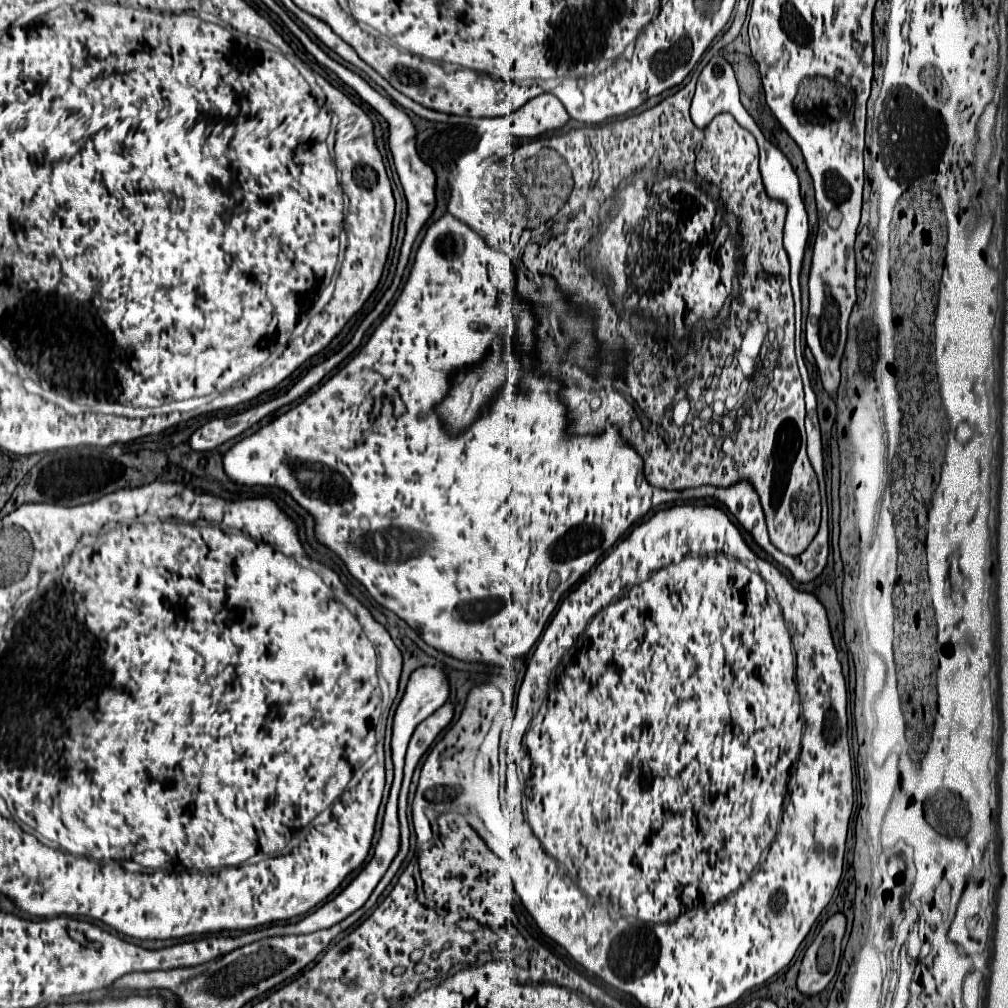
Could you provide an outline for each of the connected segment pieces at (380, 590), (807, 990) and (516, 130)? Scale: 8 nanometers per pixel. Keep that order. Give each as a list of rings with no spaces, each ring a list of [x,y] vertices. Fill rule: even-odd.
[[[445,213],[439,221],[431,223],[423,243],[417,251],[415,257],[415,265],[411,269],[411,275],[397,299],[397,303],[393,305],[393,309],[389,311],[389,315],[379,323],[379,327],[373,331],[371,339],[359,349],[359,353],[345,365],[341,367],[331,379],[327,379],[317,391],[309,393],[299,405],[291,407],[287,413],[279,415],[277,419],[273,419],[271,423],[263,425],[259,431],[255,431],[253,435],[241,439],[239,443],[235,443],[221,459],[223,463],[223,471],[225,475],[237,483],[237,485],[263,485],[263,487],[279,487],[285,493],[289,493],[293,497],[293,501],[297,505],[301,505],[315,521],[315,539],[325,545],[329,551],[333,551],[349,569],[349,573],[369,591],[369,595],[385,609],[393,611],[399,619],[403,619],[411,629],[419,631],[421,639],[453,657],[459,661],[469,661],[469,663],[485,663],[485,665],[493,665],[493,667],[507,667],[513,665],[519,657],[525,657],[529,653],[529,649],[533,647],[533,643],[539,639],[539,635],[543,633],[545,623],[549,621],[551,613],[555,611],[555,607],[559,605],[559,599],[563,597],[565,591],[569,591],[583,575],[587,575],[591,571],[591,567],[599,561],[599,557],[609,551],[625,533],[627,529],[639,521],[643,515],[647,515],[653,507],[661,505],[661,503],[671,503],[671,501],[689,501],[689,499],[705,499],[705,497],[715,497],[719,503],[723,503],[733,517],[741,523],[741,527],[753,537],[753,541],[767,553],[771,555],[779,565],[783,565],[785,569],[791,571],[793,579],[797,583],[809,583],[813,581],[825,567],[827,563],[827,555],[829,555],[829,508],[826,497],[826,483],[823,465],[823,446],[821,439],[821,431],[816,411],[816,406],[806,405],[805,429],[807,435],[807,455],[810,463],[817,475],[820,495],[821,495],[821,523],[815,539],[811,541],[811,545],[803,551],[803,555],[799,557],[789,557],[785,553],[779,553],[767,535],[767,527],[765,527],[765,517],[763,517],[763,509],[759,503],[759,497],[755,493],[755,489],[747,483],[741,481],[737,485],[731,485],[727,489],[721,487],[699,487],[699,489],[687,489],[687,491],[667,491],[667,489],[659,489],[647,483],[645,475],[643,475],[643,459],[641,455],[637,455],[637,451],[633,449],[633,445],[625,443],[621,431],[617,427],[609,427],[599,435],[577,435],[577,433],[567,433],[569,427],[569,419],[567,419],[567,407],[561,399],[561,383],[557,379],[553,379],[547,373],[537,373],[537,365],[539,365],[539,347],[537,347],[537,335],[535,335],[535,327],[537,327],[537,319],[535,319],[535,311],[531,301],[527,299],[519,299],[517,295],[517,275],[515,275],[515,265],[511,263],[511,259],[507,257],[505,251],[493,249],[489,247],[475,231],[471,231],[465,223],[457,221],[453,215]],[[505,327],[515,327],[515,337],[505,337],[505,355],[519,355],[521,359],[521,381],[519,381],[519,391],[509,391],[509,387],[503,387],[493,401],[489,403],[489,407],[459,435],[449,435],[445,425],[441,423],[439,415],[437,415],[437,407],[441,405],[441,401],[447,397],[449,389],[451,389],[451,379],[455,373],[459,373],[461,369],[467,369],[471,365],[481,363],[493,347],[499,345],[499,341],[505,335]],[[379,397],[383,407],[381,413],[377,415],[375,423],[369,423],[369,413],[373,409],[373,399]],[[369,429],[369,435],[365,437],[365,441],[361,439],[363,431]]]
[[[809,947],[805,957],[803,957],[803,963],[801,963],[801,969],[799,969],[799,979],[797,979],[797,987],[801,993],[805,995],[815,995],[819,991],[823,991],[827,987],[827,983],[835,977],[837,973],[821,973],[817,969],[817,949]]]
[[[543,93],[525,103],[525,107],[517,109],[513,115],[501,119],[501,127],[507,135],[535,139],[547,131],[565,127],[569,119],[571,117],[559,99],[551,93]]]

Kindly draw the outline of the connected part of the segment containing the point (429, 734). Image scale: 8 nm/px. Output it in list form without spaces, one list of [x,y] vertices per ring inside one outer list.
[[[445,703],[429,719],[419,723],[419,727],[415,729],[415,733],[409,741],[409,749],[407,749],[407,757],[405,757],[405,779],[403,779],[403,787],[401,787],[401,795],[399,795],[399,815],[401,815],[401,819],[405,819],[403,827],[407,827],[405,811],[407,811],[407,793],[409,793],[409,783],[411,783],[413,771],[415,771],[419,759],[425,755],[425,751],[437,739],[437,735],[451,723],[451,719],[453,719],[453,705]]]

